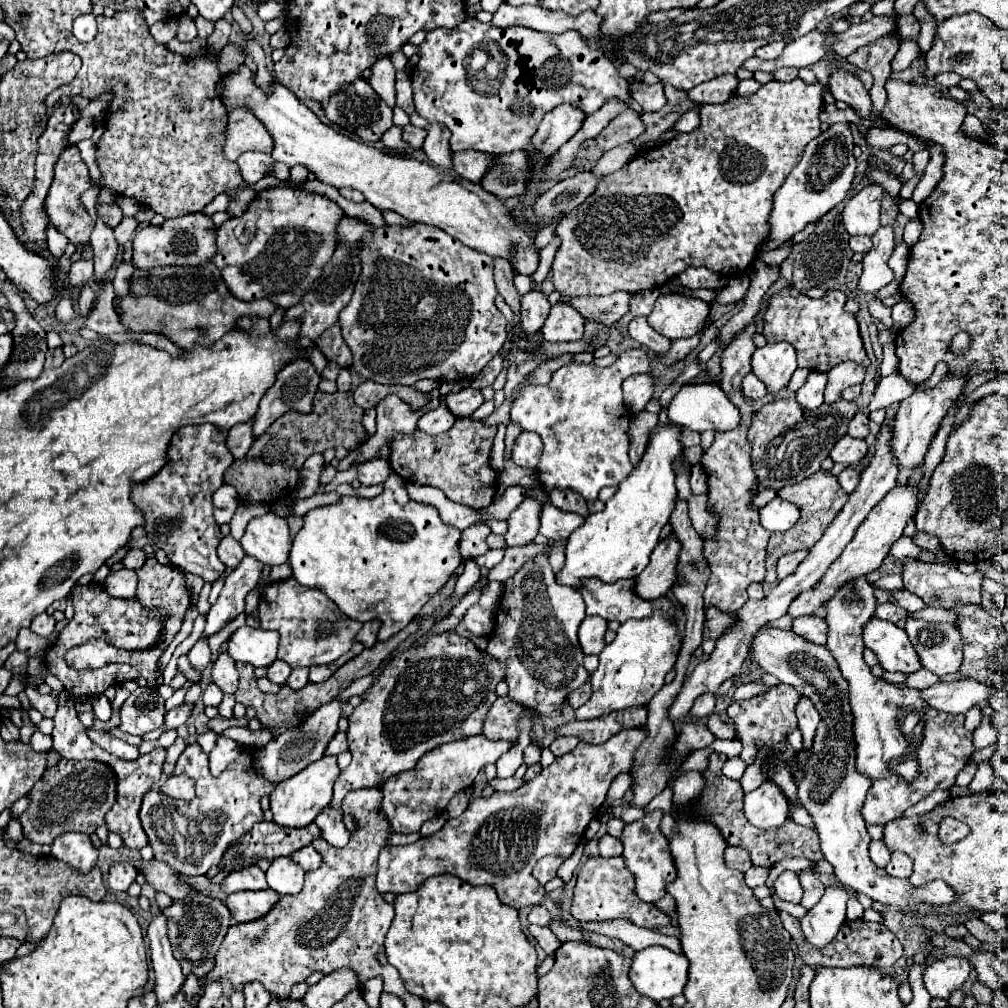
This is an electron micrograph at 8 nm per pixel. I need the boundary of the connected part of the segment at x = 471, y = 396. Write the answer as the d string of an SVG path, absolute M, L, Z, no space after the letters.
M464 388L464 390L456 392L456 394L442 396L442 402L456 418L464 418L464 416L470 416L484 402L484 398L482 398L480 390Z

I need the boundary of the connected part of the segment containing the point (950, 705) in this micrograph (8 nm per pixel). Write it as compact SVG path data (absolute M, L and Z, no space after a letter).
M962 678L956 682L940 682L922 690L924 700L950 714L966 714L972 706L984 706L994 696L994 688L974 678Z

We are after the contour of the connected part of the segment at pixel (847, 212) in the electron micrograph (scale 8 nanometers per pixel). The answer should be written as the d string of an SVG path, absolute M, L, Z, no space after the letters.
M866 184L858 190L842 212L844 226L848 234L864 234L872 236L880 228L880 204L886 194L882 184Z

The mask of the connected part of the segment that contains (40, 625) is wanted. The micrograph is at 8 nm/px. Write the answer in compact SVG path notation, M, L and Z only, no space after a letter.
M40 614L32 624L30 624L30 630L32 632L36 632L38 636L44 636L44 638L48 638L50 634L52 634L52 630L54 630L54 624L56 624L56 620L50 616L50 614Z

